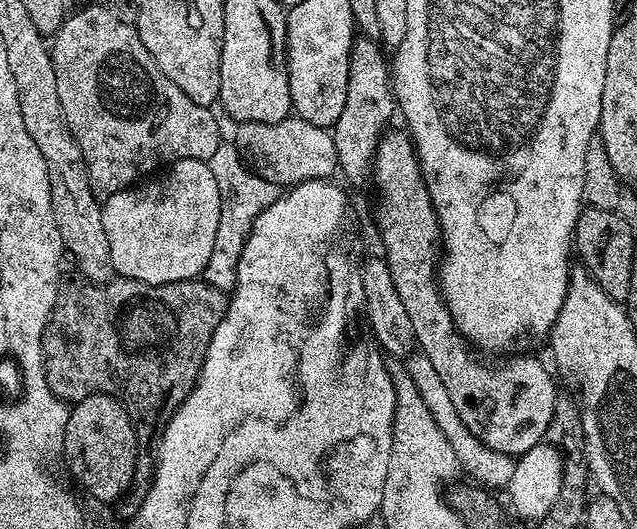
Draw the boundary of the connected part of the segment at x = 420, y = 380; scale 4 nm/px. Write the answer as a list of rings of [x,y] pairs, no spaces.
[[[414,352],[411,356],[407,357],[405,363],[412,377],[412,382],[414,382],[418,394],[420,394],[424,404],[426,404],[426,408],[432,414],[434,422],[436,422],[438,428],[456,452],[461,469],[466,474],[468,472],[473,477],[471,479],[483,487],[494,490],[497,490],[496,488],[500,486],[502,488],[507,487],[513,476],[515,466],[513,457],[506,456],[500,451],[486,446],[480,439],[470,434],[466,424],[458,416],[458,412],[450,400],[450,394],[447,393],[446,386],[443,385],[442,378],[439,377],[438,370],[432,365],[430,358],[427,358],[421,352]]]

